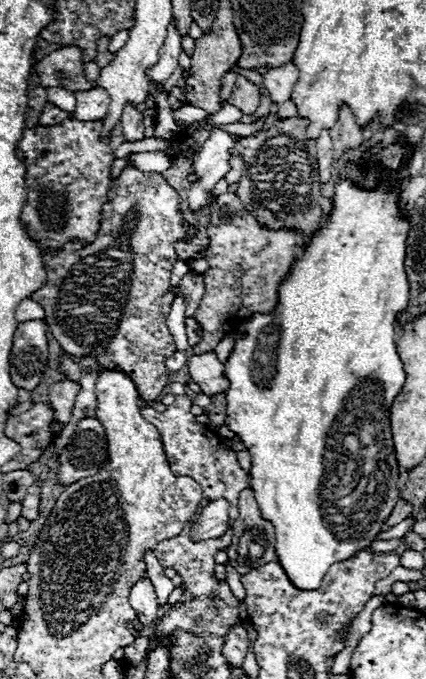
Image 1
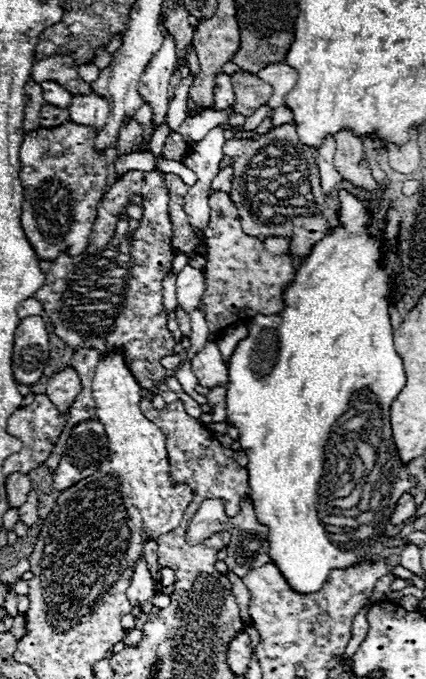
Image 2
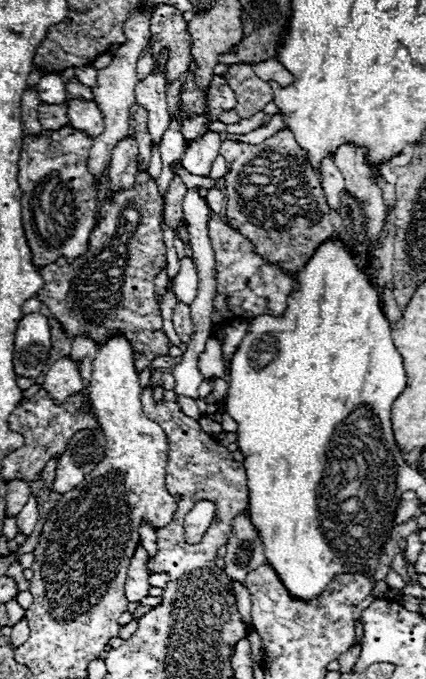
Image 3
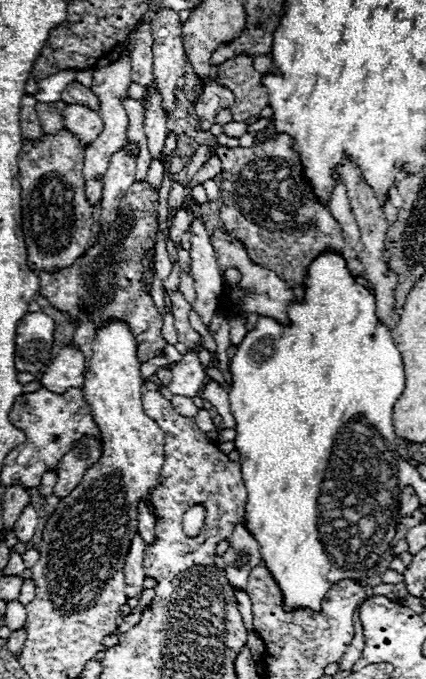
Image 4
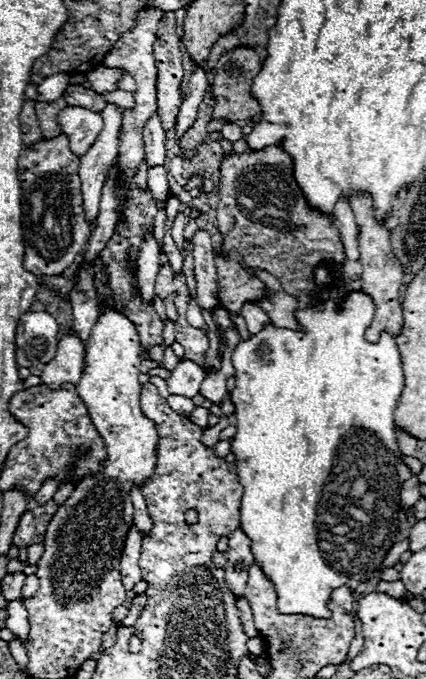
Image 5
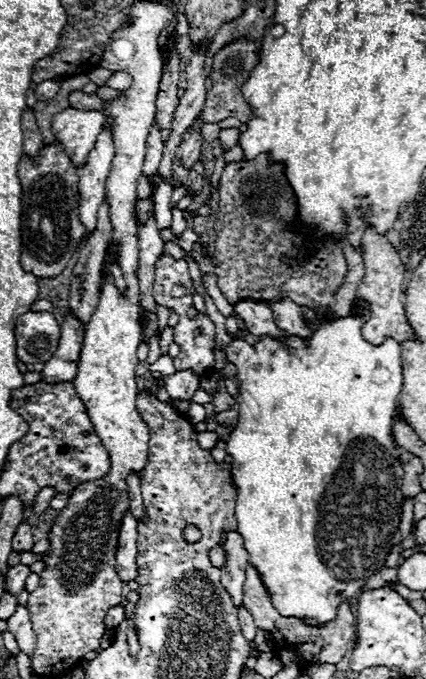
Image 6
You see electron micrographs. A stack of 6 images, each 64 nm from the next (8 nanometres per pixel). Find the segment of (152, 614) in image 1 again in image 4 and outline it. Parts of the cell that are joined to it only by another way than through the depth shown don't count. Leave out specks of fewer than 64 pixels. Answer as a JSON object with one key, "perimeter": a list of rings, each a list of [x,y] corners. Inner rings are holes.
{"perimeter":[[[136,536],[132,540],[132,546],[130,546],[130,552],[128,552],[128,558],[124,562],[124,578],[126,578],[126,596],[128,598],[140,598],[142,592],[144,592],[144,580],[146,580],[146,574],[144,574],[144,542],[140,536]]]}

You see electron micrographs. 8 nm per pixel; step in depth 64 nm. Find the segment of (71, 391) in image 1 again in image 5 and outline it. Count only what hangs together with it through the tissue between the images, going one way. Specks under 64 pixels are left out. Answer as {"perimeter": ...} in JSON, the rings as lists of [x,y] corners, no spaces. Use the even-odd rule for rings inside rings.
{"perimeter":[[[70,332],[66,334],[56,350],[56,356],[50,360],[50,364],[44,366],[42,372],[42,382],[50,386],[50,390],[58,390],[58,386],[70,382],[78,384],[82,378],[82,368],[84,368],[84,344],[80,338]]]}

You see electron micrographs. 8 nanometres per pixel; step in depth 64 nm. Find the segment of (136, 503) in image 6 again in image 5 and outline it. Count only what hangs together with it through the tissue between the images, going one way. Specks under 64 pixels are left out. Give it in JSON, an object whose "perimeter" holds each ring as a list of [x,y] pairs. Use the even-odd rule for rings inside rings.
{"perimeter":[[[132,488],[132,502],[134,502],[134,524],[142,534],[150,534],[152,532],[152,520],[150,520],[150,512],[148,506],[144,504],[142,492],[138,488]]]}

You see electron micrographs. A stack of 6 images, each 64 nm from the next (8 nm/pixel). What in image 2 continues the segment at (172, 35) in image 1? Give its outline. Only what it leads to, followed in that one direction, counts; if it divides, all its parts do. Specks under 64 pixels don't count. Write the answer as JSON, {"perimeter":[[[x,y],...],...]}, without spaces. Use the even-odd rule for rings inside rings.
{"perimeter":[[[166,36],[162,48],[140,78],[140,94],[152,106],[152,128],[158,128],[168,112],[168,80],[176,66],[176,42],[172,36]]]}

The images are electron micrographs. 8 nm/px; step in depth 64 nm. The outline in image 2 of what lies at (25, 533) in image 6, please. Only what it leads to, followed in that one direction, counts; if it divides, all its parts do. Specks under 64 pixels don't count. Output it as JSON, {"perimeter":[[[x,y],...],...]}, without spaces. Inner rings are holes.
{"perimeter":[[[34,488],[30,490],[26,502],[20,506],[20,520],[28,526],[36,524],[36,520],[38,520],[38,494]]]}

